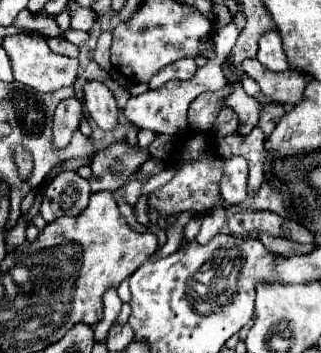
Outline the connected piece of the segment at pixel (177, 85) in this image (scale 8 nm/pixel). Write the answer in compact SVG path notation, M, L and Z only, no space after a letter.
M228 24L224 28L218 28L216 32L216 50L214 50L214 56L208 58L206 66L204 68L198 68L196 70L196 76L192 80L170 80L166 82L162 88L156 88L156 90L148 90L140 96L130 96L130 100L126 102L124 106L124 116L138 128L146 128L146 130L152 130L156 134L176 134L180 130L186 130L188 128L188 122L186 122L186 116L188 116L188 106L190 102L202 94L202 92L208 92L212 88L214 90L220 90L228 84L228 80L224 78L222 74L222 64L224 60L228 58L228 54L232 52L234 44L236 44L236 38L238 38L238 28L234 24Z

